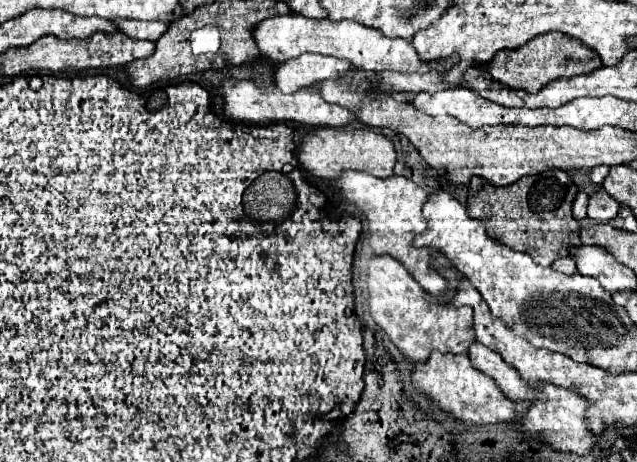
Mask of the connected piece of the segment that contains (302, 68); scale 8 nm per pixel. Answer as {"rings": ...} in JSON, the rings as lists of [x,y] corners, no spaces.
{"rings":[[[301,54],[299,58],[277,64],[275,84],[283,94],[293,94],[321,80],[337,80],[351,70],[351,62],[333,56]]]}

